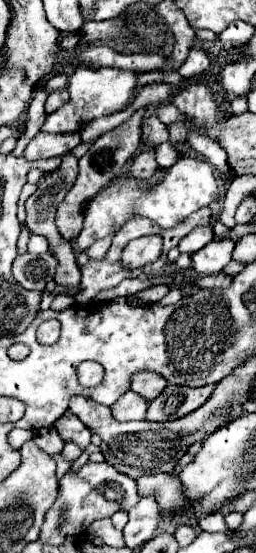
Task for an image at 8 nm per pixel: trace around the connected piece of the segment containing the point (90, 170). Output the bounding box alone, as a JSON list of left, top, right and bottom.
[56,109,146,239]

